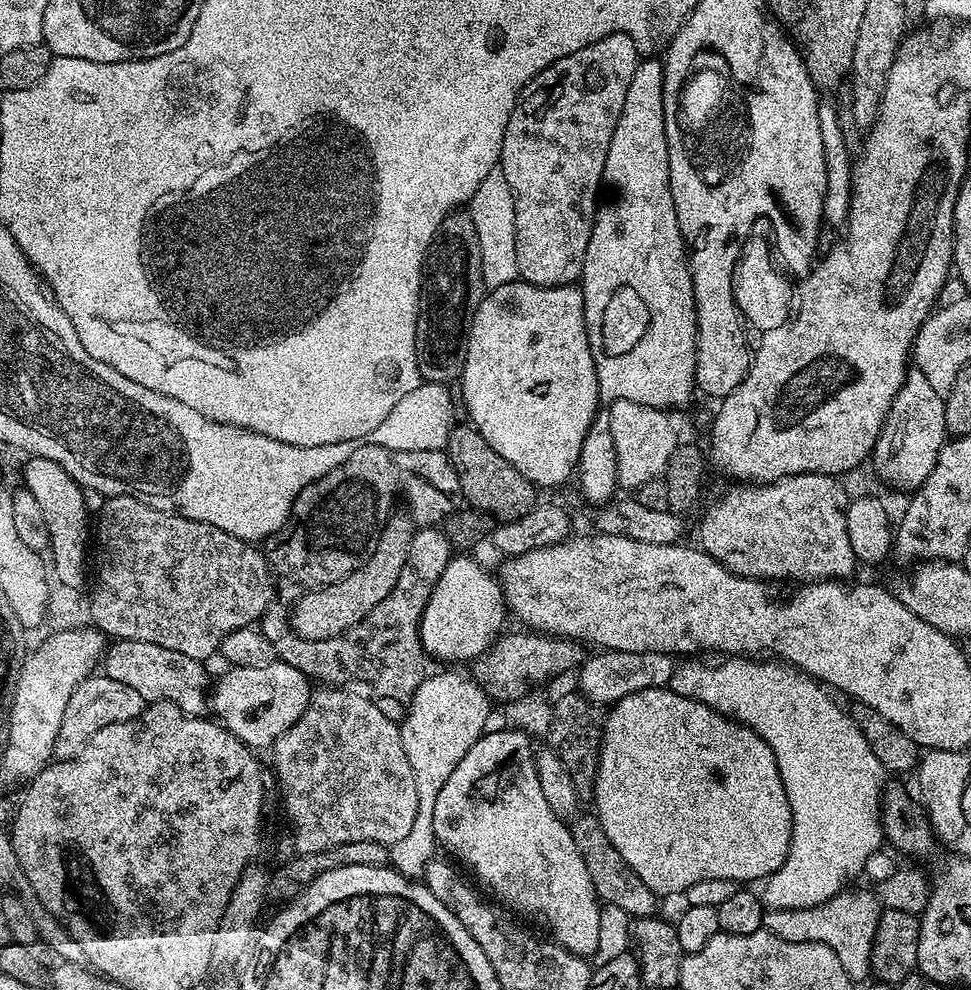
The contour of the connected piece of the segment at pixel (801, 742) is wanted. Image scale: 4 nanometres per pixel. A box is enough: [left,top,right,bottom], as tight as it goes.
[668,656,886,908]

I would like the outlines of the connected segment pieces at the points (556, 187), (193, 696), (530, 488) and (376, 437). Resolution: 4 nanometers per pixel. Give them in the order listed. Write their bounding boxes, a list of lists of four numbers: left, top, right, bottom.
[[498,32,637,288],[122,640,210,717],[450,423,538,522],[366,382,457,452]]

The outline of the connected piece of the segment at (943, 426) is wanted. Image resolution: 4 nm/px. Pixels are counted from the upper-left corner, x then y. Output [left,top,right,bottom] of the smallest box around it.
[870,366,949,490]

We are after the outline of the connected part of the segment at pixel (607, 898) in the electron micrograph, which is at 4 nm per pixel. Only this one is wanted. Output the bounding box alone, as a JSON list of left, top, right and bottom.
[571,814,658,918]

